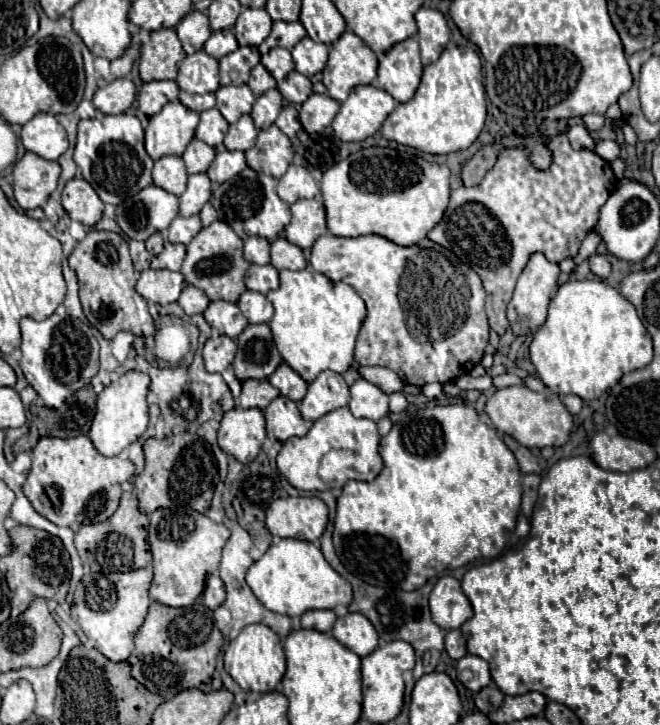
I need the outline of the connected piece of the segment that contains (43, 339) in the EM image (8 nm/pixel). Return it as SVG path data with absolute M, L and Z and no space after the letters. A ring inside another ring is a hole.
M52 314L50 318L36 322L32 318L20 320L22 330L22 360L20 368L28 384L38 392L48 408L60 408L68 396L90 384L90 378L98 372L98 340L92 328L78 318Z

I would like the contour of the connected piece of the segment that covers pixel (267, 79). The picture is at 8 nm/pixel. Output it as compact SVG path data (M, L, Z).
M256 64L250 72L250 80L248 80L248 86L250 90L254 92L254 96L260 96L262 92L270 90L276 86L276 80L268 74L268 70L262 66L262 64Z

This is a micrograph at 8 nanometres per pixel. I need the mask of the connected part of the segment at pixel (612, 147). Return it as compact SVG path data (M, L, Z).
M600 140L600 142L596 144L596 154L598 154L600 158L612 162L612 160L618 158L620 148L618 148L618 144L616 144L614 140Z

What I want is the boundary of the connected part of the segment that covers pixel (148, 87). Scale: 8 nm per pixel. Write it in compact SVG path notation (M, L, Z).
M154 80L142 84L138 92L138 110L146 116L152 116L162 110L164 104L178 98L178 84L174 80Z

